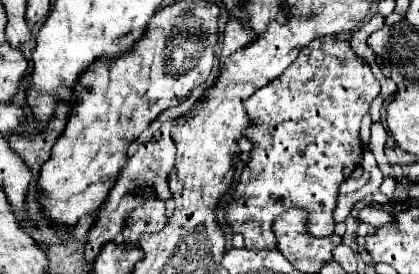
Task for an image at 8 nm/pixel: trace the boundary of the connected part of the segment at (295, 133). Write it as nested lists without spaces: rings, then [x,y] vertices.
[[[320,37],[304,47],[298,59],[270,85],[258,89],[246,103],[250,119],[256,121],[244,135],[254,143],[252,159],[242,171],[240,183],[232,193],[232,203],[228,205],[228,221],[234,233],[242,233],[250,250],[272,250],[276,239],[272,233],[272,221],[286,207],[306,207],[310,209],[308,229],[312,235],[324,237],[334,231],[334,209],[340,183],[352,175],[360,163],[362,141],[360,141],[360,121],[368,113],[372,101],[380,93],[380,83],[370,71],[370,65],[354,53],[348,41],[338,37]]]

